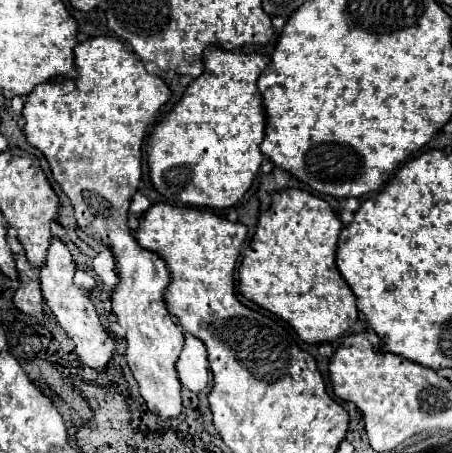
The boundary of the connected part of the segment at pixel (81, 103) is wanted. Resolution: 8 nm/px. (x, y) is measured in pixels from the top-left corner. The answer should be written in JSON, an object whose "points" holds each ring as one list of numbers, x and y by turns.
{"points":[[113,36,89,38,79,46,75,46,73,56,77,68,75,78,67,78,67,76,51,78,49,82,39,84,27,96,23,106,25,136,31,146,43,152,55,182,69,196,75,210,77,226,85,234,99,238,115,254,115,262,119,268,119,284,111,302,113,302,113,314,117,316,117,322,127,330,125,336,127,364,135,374,139,392,147,402,149,410,157,414,161,420,169,420,181,414,183,410,181,382,175,370,175,362,179,360,179,354,183,350,183,332,171,320,163,302,163,292,167,288,167,282,171,280,169,270,157,254,141,248,135,242,135,238,127,228,127,214,129,214,127,208,141,180,143,140,147,136,147,130,159,120,159,110,171,98,171,90,159,76,149,74,143,62,133,52,127,52,121,40]]}

